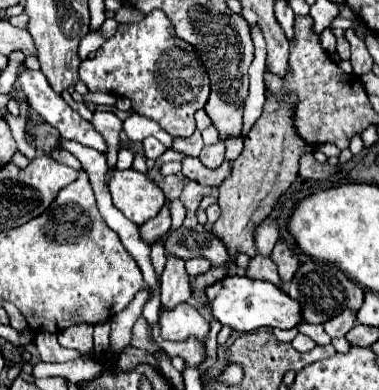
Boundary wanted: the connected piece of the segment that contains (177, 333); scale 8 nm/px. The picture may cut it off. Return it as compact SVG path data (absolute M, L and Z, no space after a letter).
M180 303L172 309L160 309L160 335L166 341L180 343L188 337L196 337L200 343L206 343L210 321L200 315L200 311L188 303Z

